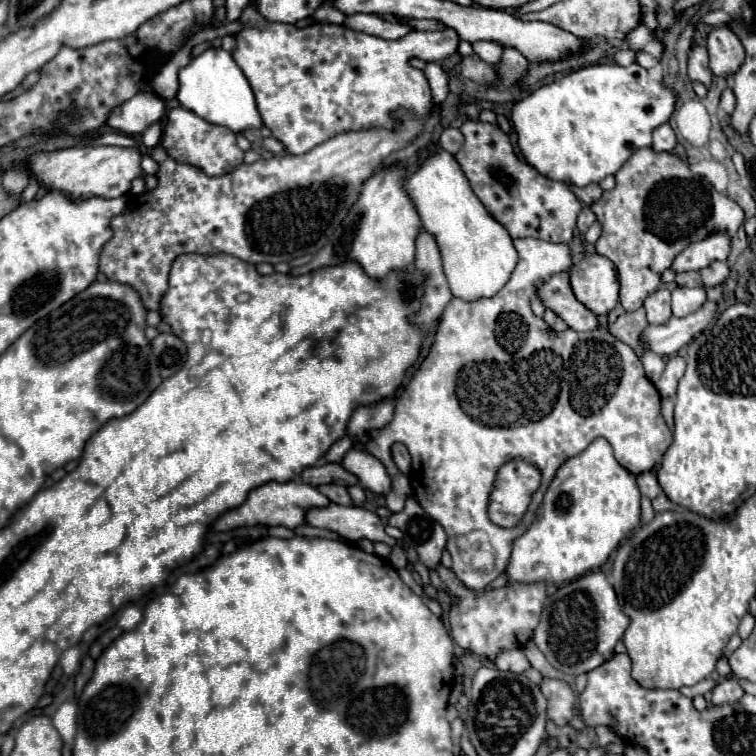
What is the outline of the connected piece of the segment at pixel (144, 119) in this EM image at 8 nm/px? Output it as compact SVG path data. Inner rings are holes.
M139 91L139 95L131 97L127 103L113 107L107 125L115 131L137 135L143 133L151 123L159 121L165 115L165 103L153 91Z

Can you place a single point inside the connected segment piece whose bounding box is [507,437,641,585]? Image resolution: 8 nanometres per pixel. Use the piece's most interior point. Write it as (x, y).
(593, 503)

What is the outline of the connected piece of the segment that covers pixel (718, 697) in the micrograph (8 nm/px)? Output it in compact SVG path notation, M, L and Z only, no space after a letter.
M725 679L723 683L715 685L711 703L713 705L723 705L723 703L735 703L743 697L743 689L737 679Z

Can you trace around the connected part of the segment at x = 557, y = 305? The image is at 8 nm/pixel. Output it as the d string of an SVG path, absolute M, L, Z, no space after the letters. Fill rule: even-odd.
M557 273L541 285L537 295L543 299L545 307L553 309L571 329L575 331L595 331L599 327L599 317L583 307L571 291L569 273Z

